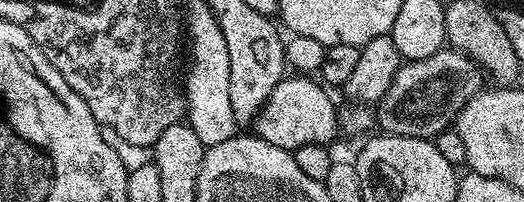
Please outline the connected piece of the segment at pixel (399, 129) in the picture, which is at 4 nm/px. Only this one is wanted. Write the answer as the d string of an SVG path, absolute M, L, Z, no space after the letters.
M442 49L431 57L402 62L400 69L395 73L395 81L391 81L387 93L375 108L376 126L387 135L432 140L439 133L450 130L451 124L456 120L459 112L465 108L469 98L482 90L481 79L483 80L483 75L477 64L461 51L452 49Z

